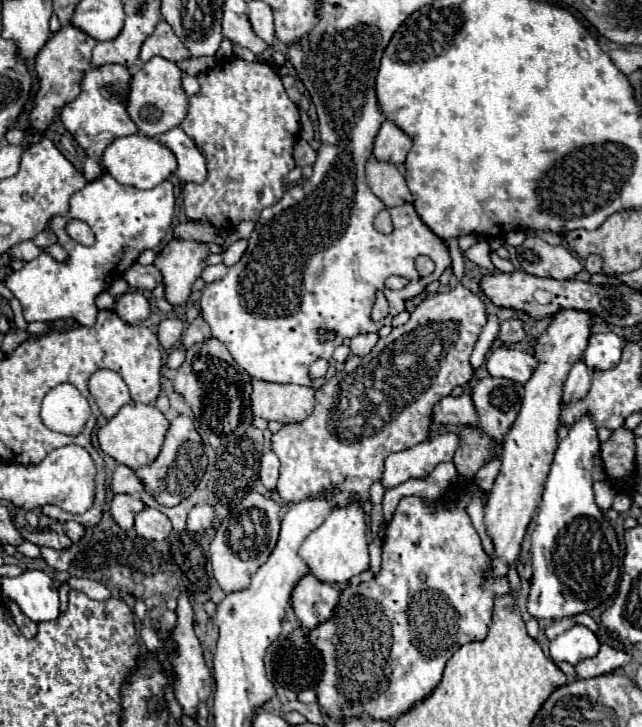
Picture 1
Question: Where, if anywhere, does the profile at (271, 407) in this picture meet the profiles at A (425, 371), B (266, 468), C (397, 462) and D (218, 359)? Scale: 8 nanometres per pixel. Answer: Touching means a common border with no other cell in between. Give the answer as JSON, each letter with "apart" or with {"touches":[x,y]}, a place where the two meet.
{"A":{"touches":[306,416]},"B":"apart","C":"apart","D":{"touches":[251,399]}}

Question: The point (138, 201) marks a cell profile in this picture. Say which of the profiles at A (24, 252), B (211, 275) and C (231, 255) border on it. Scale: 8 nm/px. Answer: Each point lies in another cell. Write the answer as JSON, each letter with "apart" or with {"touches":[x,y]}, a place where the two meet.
{"A":{"touches":[35,257]},"B":"apart","C":"apart"}

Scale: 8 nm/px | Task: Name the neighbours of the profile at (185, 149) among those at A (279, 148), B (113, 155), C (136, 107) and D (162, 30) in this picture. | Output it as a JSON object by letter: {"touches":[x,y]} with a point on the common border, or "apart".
{"A":{"touches":[201,152]},"B":{"touches":[169,150]},"C":{"touches":[167,130]},"D":"apart"}

